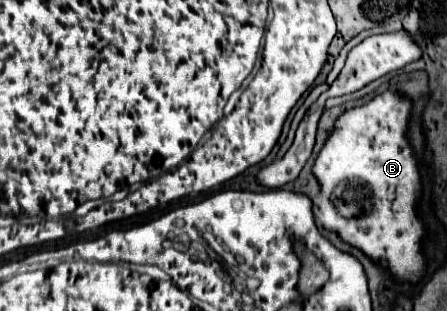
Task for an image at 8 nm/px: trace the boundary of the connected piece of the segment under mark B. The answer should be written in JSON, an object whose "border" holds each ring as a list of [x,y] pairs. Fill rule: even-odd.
{"border":[[[383,92],[371,102],[347,110],[335,124],[321,154],[315,160],[313,172],[321,182],[321,214],[319,222],[335,230],[345,242],[363,250],[373,260],[385,260],[399,280],[417,282],[425,272],[421,252],[423,228],[415,214],[415,204],[421,194],[421,180],[417,162],[405,140],[411,102],[397,92]],[[347,180],[363,180],[371,186],[373,206],[359,218],[345,218],[339,214],[331,196],[333,190]]]}

